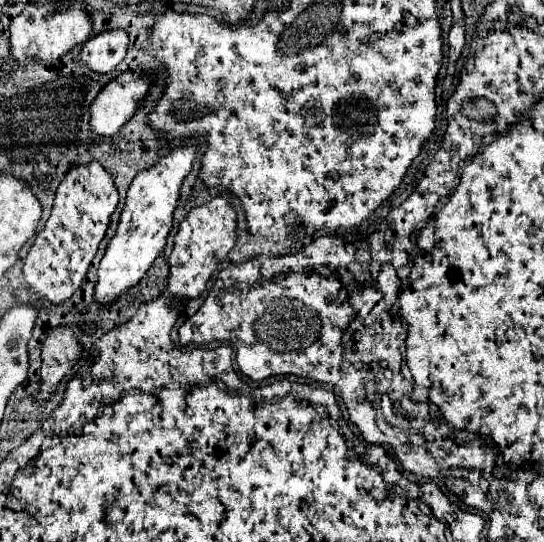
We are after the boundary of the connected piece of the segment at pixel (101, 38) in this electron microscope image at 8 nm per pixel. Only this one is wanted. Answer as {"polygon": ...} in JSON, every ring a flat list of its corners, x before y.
{"polygon":[[121,29,103,31,91,37,83,45,79,53,79,61,83,65,89,65,89,69,97,73,111,73,125,57,127,45,129,45,129,37,125,31]]}

